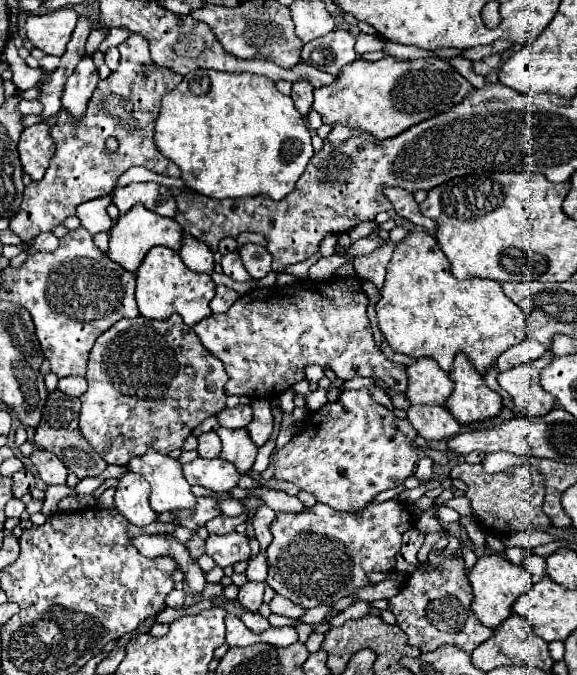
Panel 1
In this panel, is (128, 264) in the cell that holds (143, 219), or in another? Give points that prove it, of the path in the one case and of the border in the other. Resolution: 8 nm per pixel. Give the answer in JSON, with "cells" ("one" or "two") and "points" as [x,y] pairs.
{"cells":"one","points":[[138,241]]}

